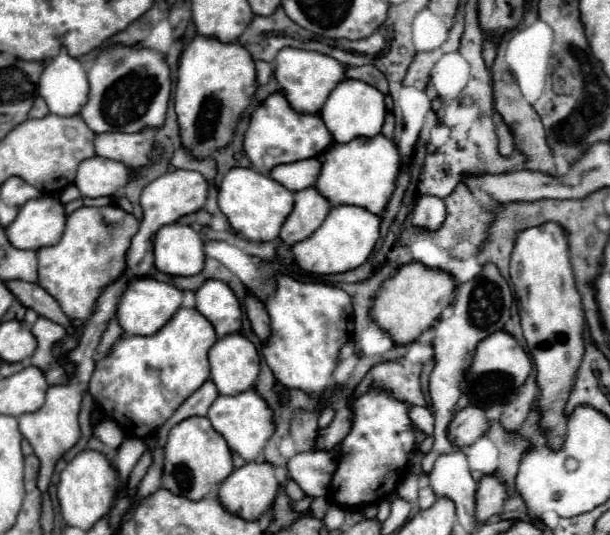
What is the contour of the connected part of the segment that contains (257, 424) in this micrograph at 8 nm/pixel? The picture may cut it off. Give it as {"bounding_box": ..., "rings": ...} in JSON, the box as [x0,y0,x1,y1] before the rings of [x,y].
{"bounding_box":[208,389,274,463],"rings":[[[248,389],[246,393],[238,393],[234,397],[226,397],[220,395],[212,407],[208,409],[208,421],[212,423],[214,431],[220,433],[224,437],[224,441],[228,443],[232,453],[238,453],[246,463],[256,461],[266,445],[266,441],[270,439],[270,435],[274,433],[274,423],[272,423],[272,411],[266,405],[266,401],[262,397],[256,395],[254,389]]]}

